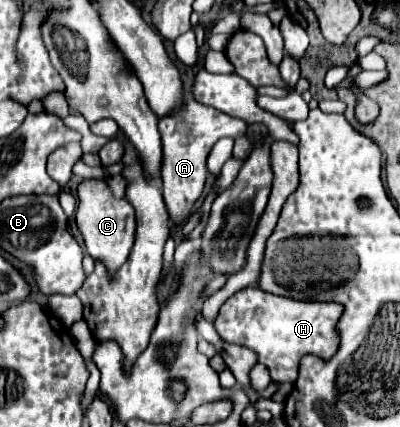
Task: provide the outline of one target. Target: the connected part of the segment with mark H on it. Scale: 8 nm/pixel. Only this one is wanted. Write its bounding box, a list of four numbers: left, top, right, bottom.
[215,287,343,383]

